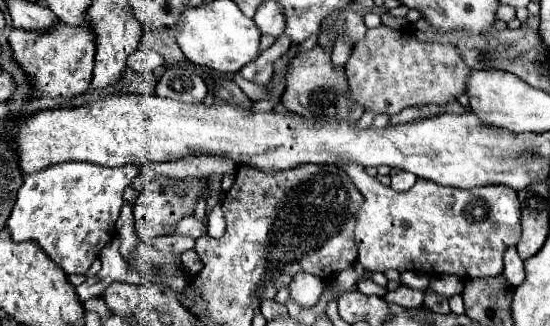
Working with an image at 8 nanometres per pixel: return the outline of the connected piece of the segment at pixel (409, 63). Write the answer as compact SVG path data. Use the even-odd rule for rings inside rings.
M384 25L368 29L346 63L352 101L374 115L394 115L412 105L444 105L464 93L468 75L470 67L452 45L422 43L409 32Z

